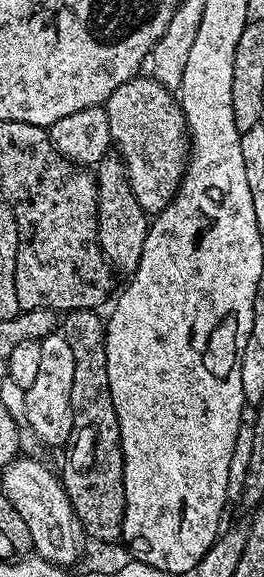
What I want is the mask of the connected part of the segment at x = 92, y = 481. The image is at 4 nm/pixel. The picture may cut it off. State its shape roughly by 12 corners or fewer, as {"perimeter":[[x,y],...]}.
{"perimeter":[[63,320],[73,432],[59,468],[86,537],[121,540],[123,450],[106,321]]}

